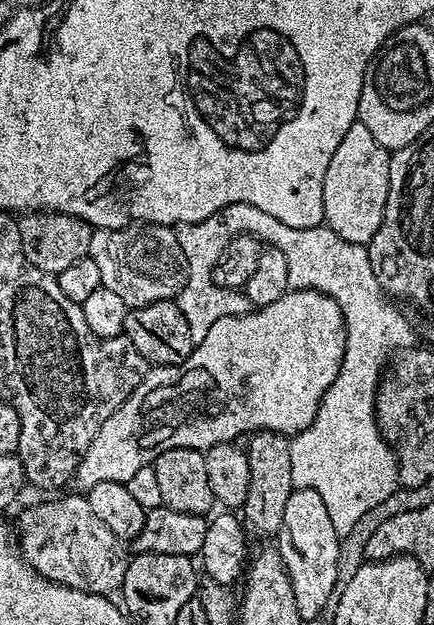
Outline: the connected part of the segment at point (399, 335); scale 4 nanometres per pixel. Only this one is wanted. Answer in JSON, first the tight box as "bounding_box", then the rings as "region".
{"bounding_box":[177,204,416,535],"region":[[[229,204],[225,208],[221,208],[221,212],[213,212],[213,216],[209,216],[200,222],[189,222],[187,226],[180,226],[177,230],[179,243],[181,244],[181,252],[185,252],[185,260],[187,261],[187,279],[185,280],[185,288],[178,296],[179,307],[181,312],[187,310],[185,320],[191,318],[189,330],[195,330],[195,270],[199,270],[199,254],[215,254],[215,250],[219,250],[219,246],[223,246],[223,242],[229,244],[229,240],[236,234],[251,234],[254,238],[258,238],[260,242],[267,246],[276,246],[281,252],[285,252],[285,256],[291,262],[291,285],[293,290],[320,290],[323,294],[329,295],[333,300],[337,300],[337,304],[341,308],[341,312],[347,321],[347,332],[349,335],[349,345],[341,368],[337,372],[337,380],[335,385],[329,388],[329,392],[325,392],[322,404],[319,405],[319,414],[313,416],[313,424],[309,424],[309,428],[305,428],[299,434],[291,438],[291,451],[289,456],[293,463],[293,484],[297,490],[301,488],[313,488],[313,492],[321,492],[321,496],[325,500],[325,509],[329,512],[329,520],[333,523],[333,528],[338,534],[345,535],[353,529],[353,524],[357,524],[357,520],[361,520],[361,516],[365,516],[365,512],[369,512],[369,508],[377,508],[377,504],[381,504],[381,500],[389,500],[389,496],[393,496],[393,492],[399,486],[399,462],[395,459],[395,453],[391,450],[390,444],[381,436],[381,432],[377,428],[377,420],[375,419],[375,391],[378,390],[381,381],[381,375],[385,370],[385,363],[388,361],[392,352],[398,351],[400,348],[411,348],[416,345],[415,334],[411,331],[411,322],[398,310],[395,306],[390,306],[388,295],[383,293],[381,284],[377,284],[377,276],[373,276],[373,264],[369,264],[369,256],[367,248],[364,244],[353,244],[349,240],[341,240],[341,236],[337,236],[337,232],[333,232],[327,225],[314,226],[313,228],[289,228],[289,224],[281,224],[281,220],[273,220],[273,216],[269,216],[269,212],[261,212],[261,208],[253,208],[253,204]]]}

